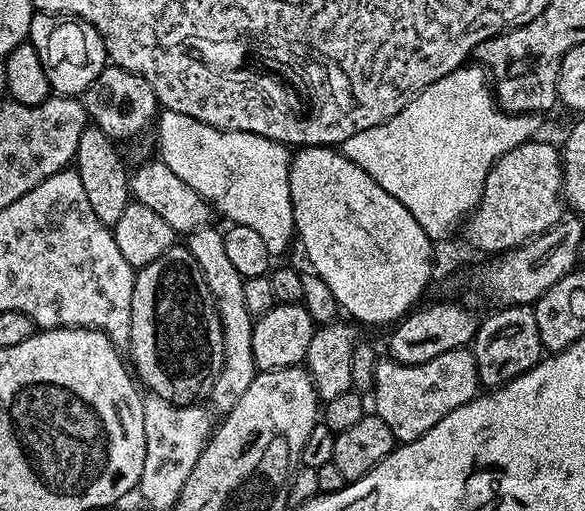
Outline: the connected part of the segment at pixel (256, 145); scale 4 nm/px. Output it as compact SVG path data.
M163 110L157 116L156 128L158 127L158 147L162 150L160 155L161 162L168 165L168 169L172 169L172 173L176 173L176 177L180 177L180 181L184 181L188 185L192 185L192 189L196 189L196 193L203 195L205 199L209 199L215 208L222 210L222 215L231 224L239 223L240 225L248 225L248 229L253 229L261 239L264 240L264 245L268 245L271 256L278 257L278 254L289 245L290 239L295 238L294 230L294 210L292 209L292 189L290 188L290 161L292 151L287 144L277 143L274 139L268 137L260 137L251 131L225 131L219 127L208 125L204 121L196 121L192 117L188 117L184 113L176 113L175 111Z

